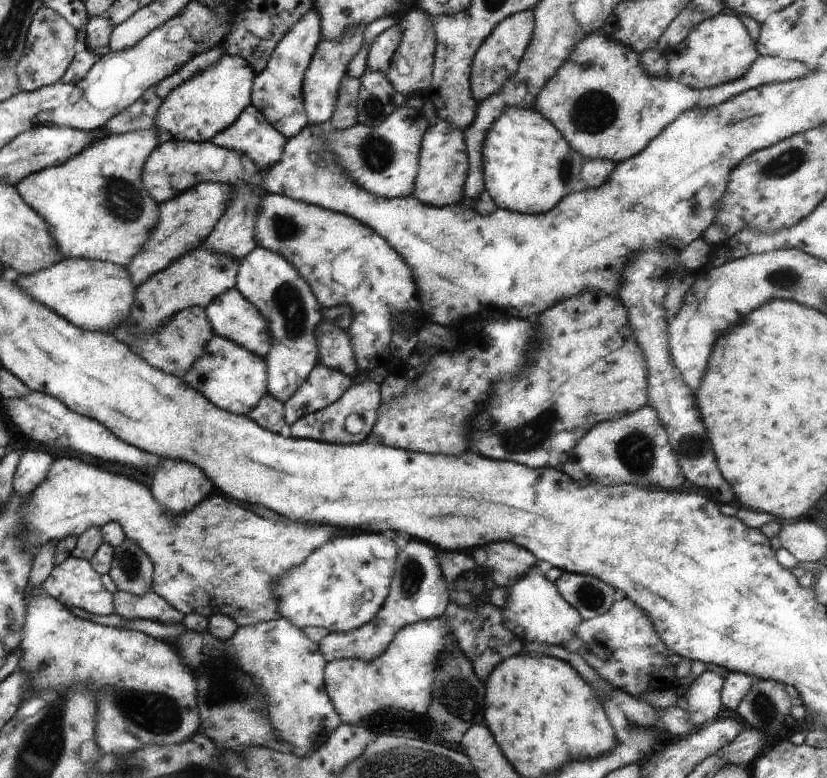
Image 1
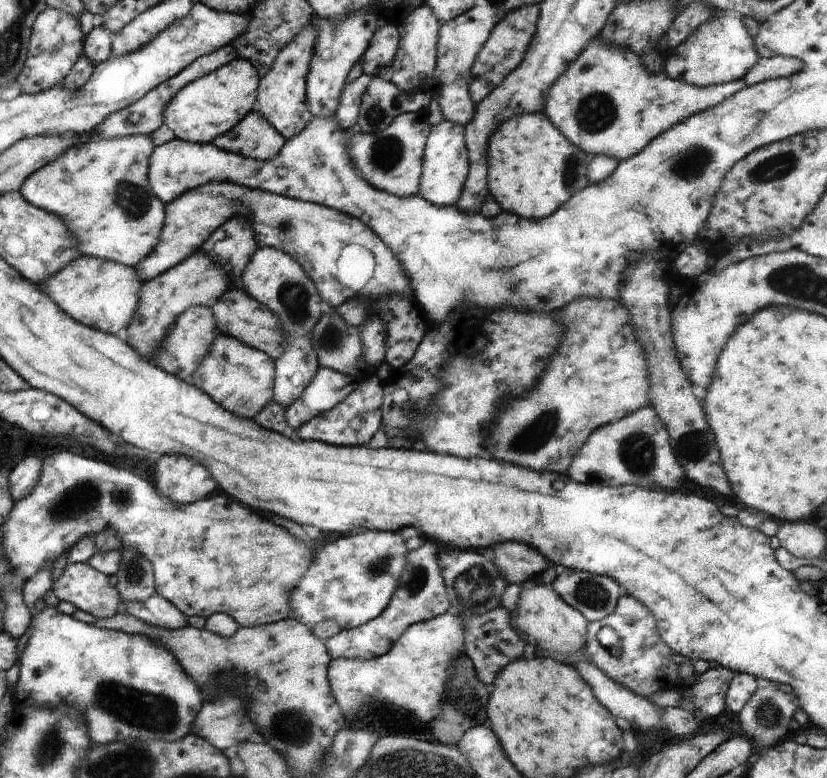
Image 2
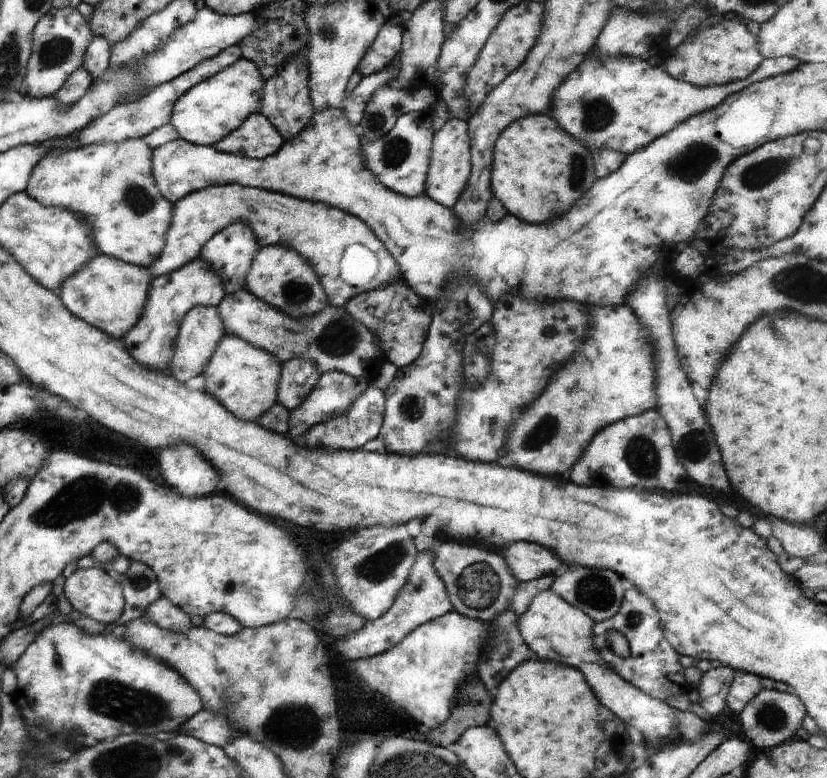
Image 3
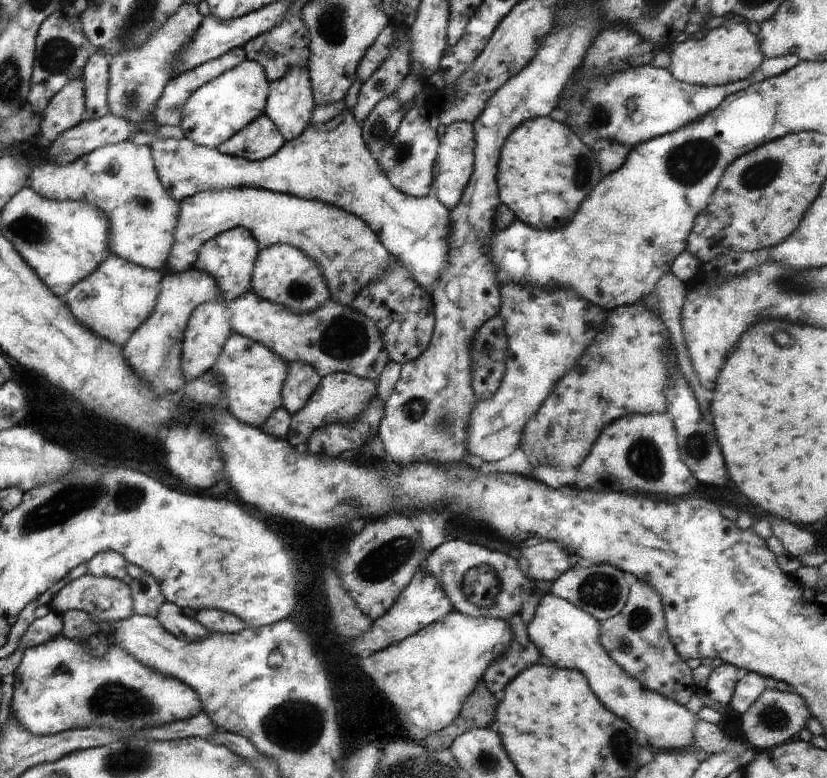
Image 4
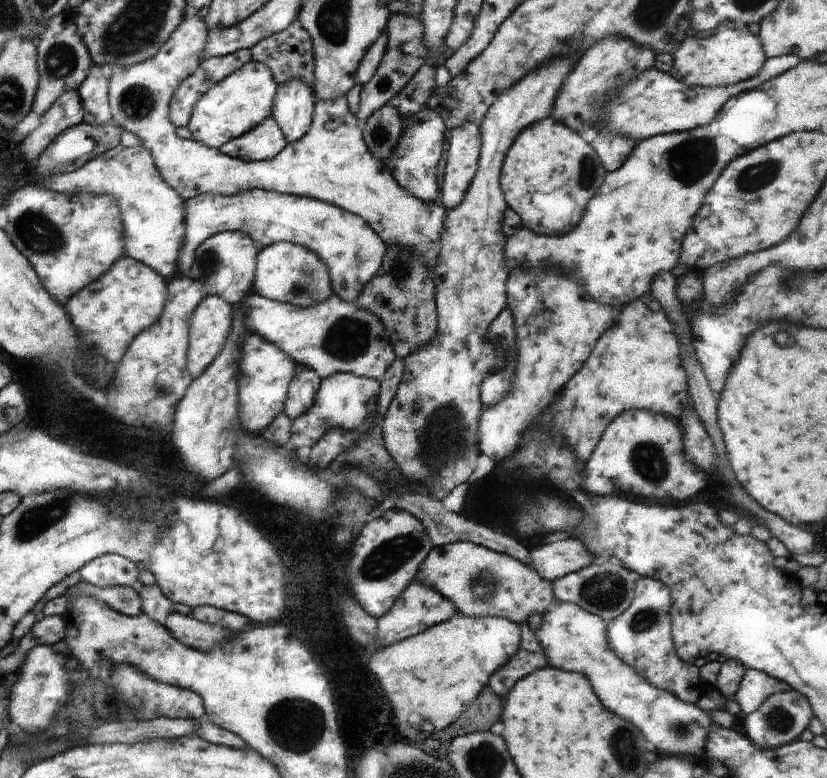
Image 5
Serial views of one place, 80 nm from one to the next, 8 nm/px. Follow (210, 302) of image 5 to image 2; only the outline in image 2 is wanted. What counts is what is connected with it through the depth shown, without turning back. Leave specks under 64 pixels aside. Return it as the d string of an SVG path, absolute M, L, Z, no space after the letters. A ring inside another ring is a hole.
M201 306L190 307L169 328L168 336L161 343L157 356L152 362L167 373L172 373L172 376L179 377L179 380L188 380L200 368L208 354L210 354L210 348L218 336L218 324L212 308Z

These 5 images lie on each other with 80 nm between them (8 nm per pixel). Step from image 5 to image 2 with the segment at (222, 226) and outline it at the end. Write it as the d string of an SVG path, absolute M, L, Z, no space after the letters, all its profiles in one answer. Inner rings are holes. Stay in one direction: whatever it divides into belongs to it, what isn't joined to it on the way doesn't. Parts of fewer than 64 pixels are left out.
M212 181L194 191L188 191L172 203L166 204L166 224L161 232L159 244L146 259L137 264L141 280L155 279L176 267L183 260L201 253L201 248L220 226L236 215L249 218L254 225L256 240L260 247L274 247L292 255L308 272L315 282L321 297L333 308L354 299L354 292L342 286L336 278L337 260L340 251L348 244L362 244L366 250L376 256L376 262L382 264L382 280L384 266L388 268L388 286L382 282L382 297L399 294L414 299L411 291L411 280L403 269L402 262L388 248L387 243L358 217L337 211L326 205L298 200L260 189L251 189L234 183L217 183Z

